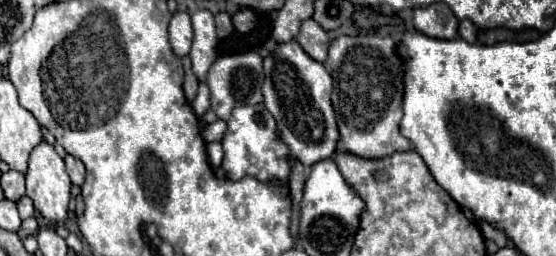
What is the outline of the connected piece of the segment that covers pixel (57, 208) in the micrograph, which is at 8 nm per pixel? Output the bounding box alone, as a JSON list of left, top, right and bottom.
[26,142,70,224]

